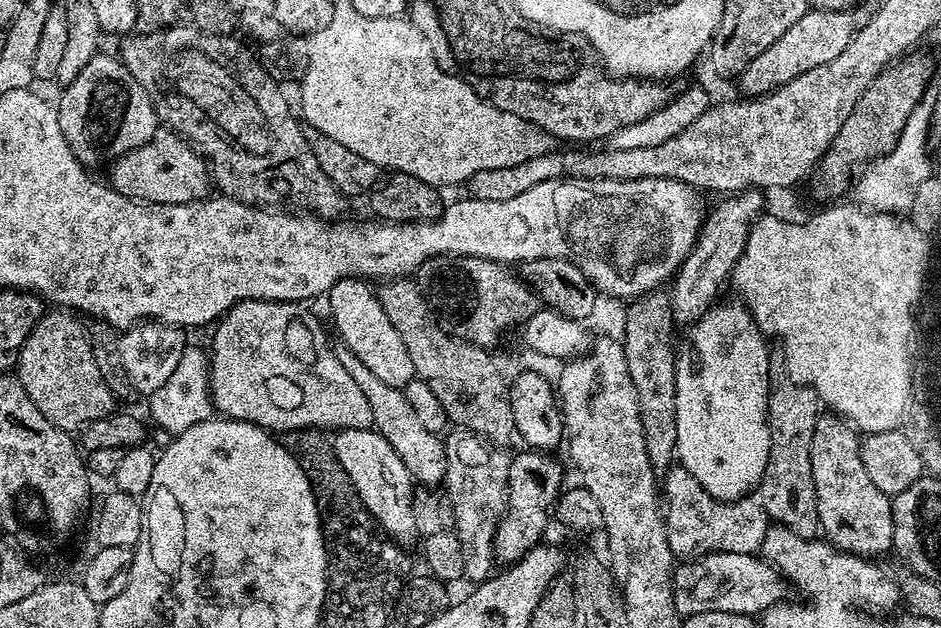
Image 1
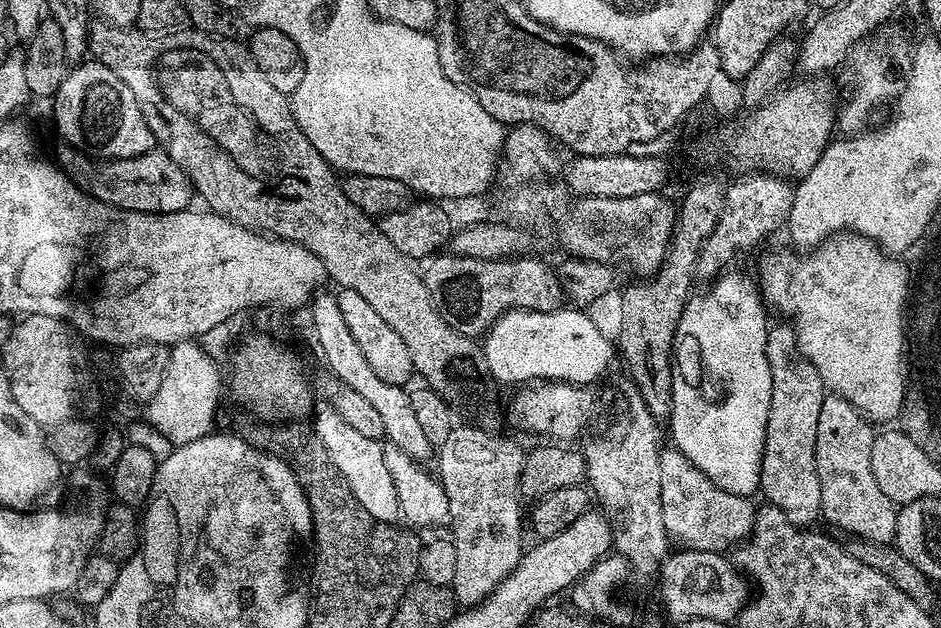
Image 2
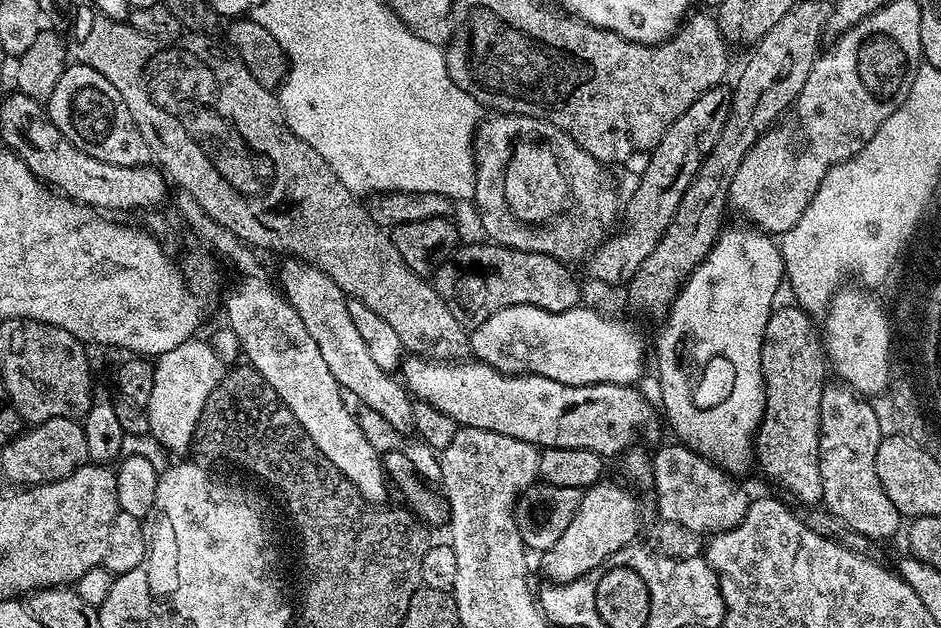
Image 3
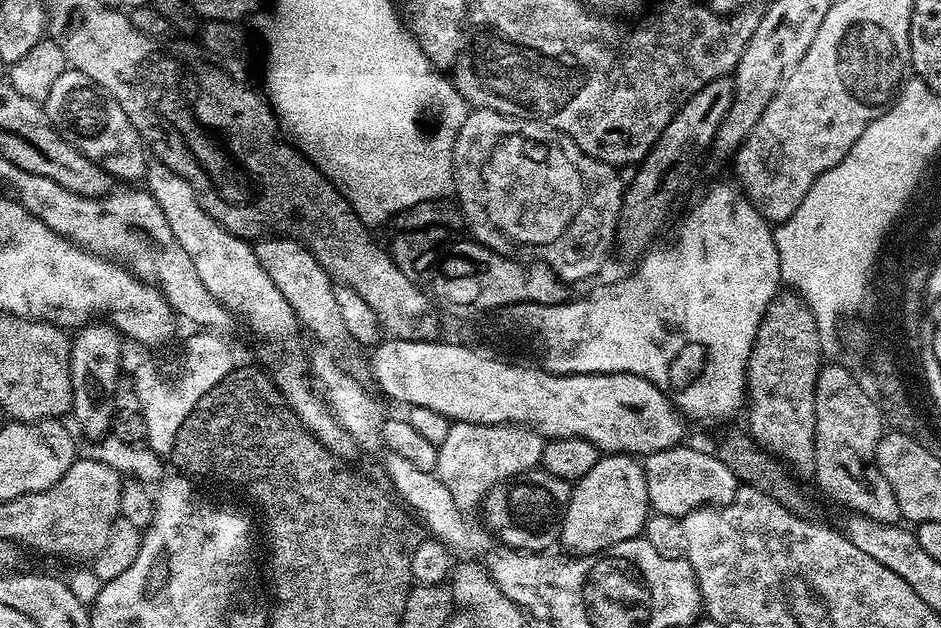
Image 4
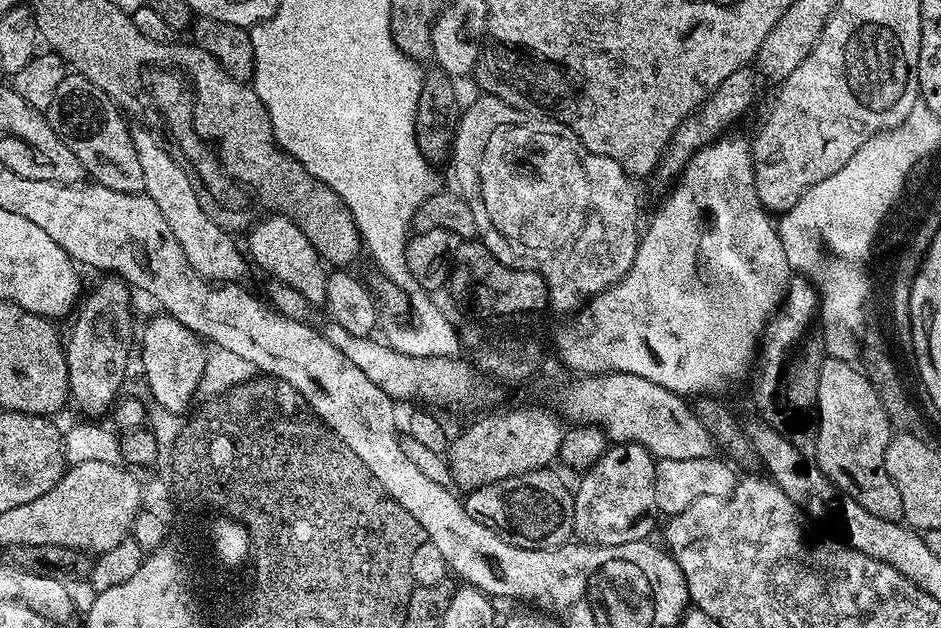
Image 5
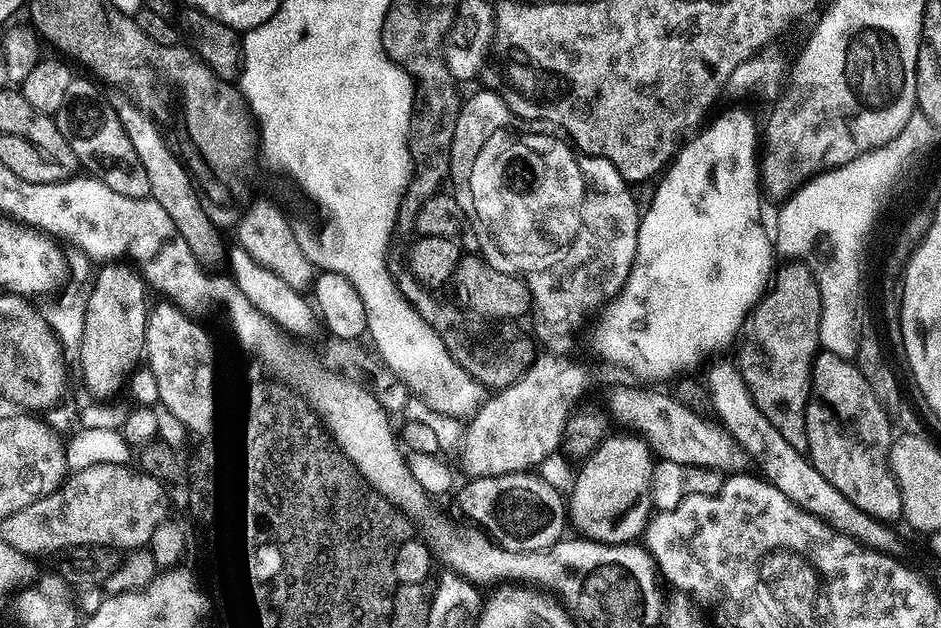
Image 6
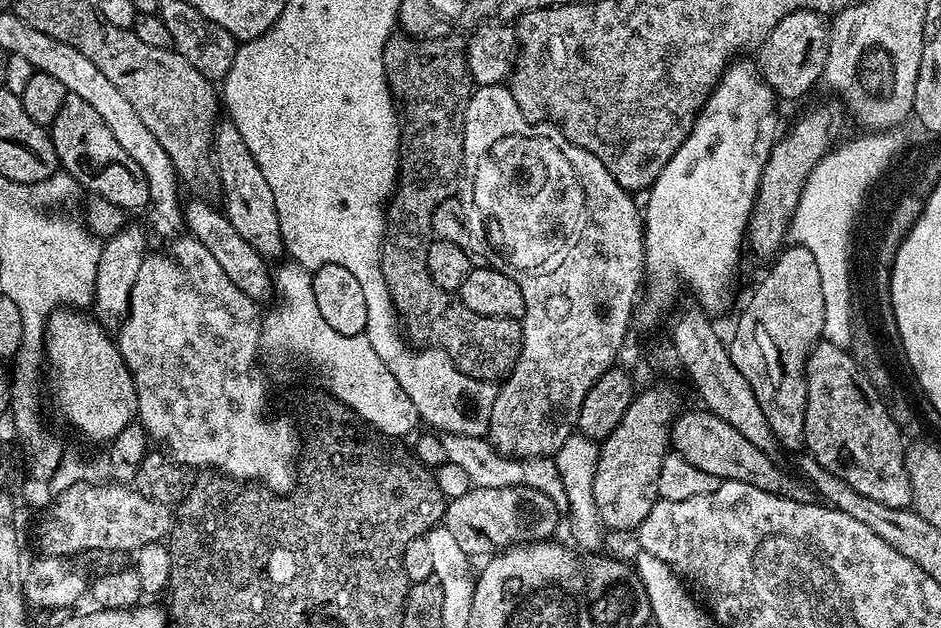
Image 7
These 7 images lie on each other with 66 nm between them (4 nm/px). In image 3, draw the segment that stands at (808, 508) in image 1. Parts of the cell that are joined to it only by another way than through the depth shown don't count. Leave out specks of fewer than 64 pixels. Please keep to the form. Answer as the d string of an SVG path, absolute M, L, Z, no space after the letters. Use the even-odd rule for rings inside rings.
M791 306L792 308L777 307L773 311L768 325L764 331L764 341L762 342L762 354L760 361L762 362L762 374L764 375L764 416L760 420L760 427L756 429L754 437L754 460L757 465L764 467L764 472L781 488L784 492L789 492L796 500L801 500L801 505L811 506L819 505L824 499L822 494L822 474L820 473L820 407L822 406L822 394L826 387L826 379L824 380L824 368L826 372L826 357L822 347L821 337L818 335L818 328L814 325L813 317L809 316L803 308L799 306Z

